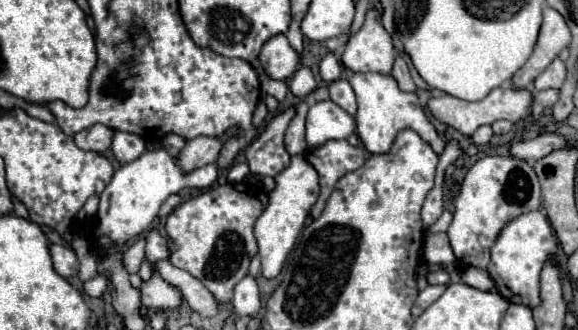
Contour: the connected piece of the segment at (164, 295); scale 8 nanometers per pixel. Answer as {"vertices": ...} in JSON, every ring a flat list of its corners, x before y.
{"vertices":[[151,267,153,275,149,281,141,283,141,301,147,311,167,311,181,307,181,291,169,281,161,279,157,267]]}

